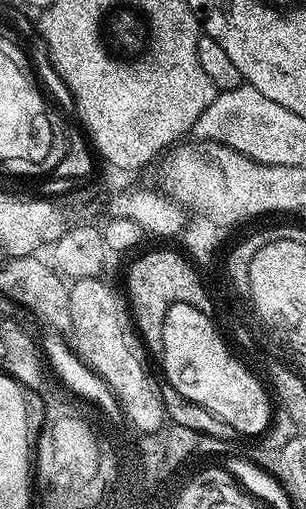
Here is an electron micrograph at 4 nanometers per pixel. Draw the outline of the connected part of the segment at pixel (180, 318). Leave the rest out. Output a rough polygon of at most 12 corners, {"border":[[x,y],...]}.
{"border":[[191,303],[163,320],[168,388],[260,437],[269,393]]}

